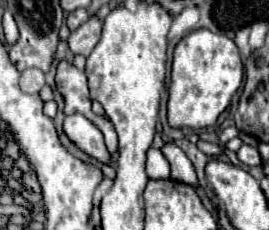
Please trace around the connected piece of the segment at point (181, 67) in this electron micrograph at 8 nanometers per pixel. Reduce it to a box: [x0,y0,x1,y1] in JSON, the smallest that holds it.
[169,29,243,129]

